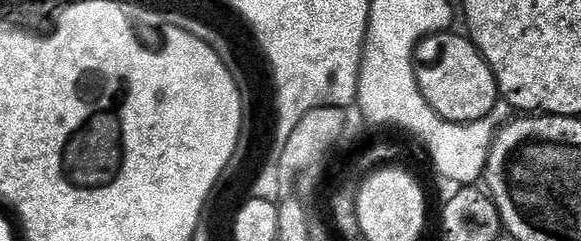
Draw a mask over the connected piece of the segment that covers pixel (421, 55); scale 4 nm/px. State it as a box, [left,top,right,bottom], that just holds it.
[413,31,499,122]

